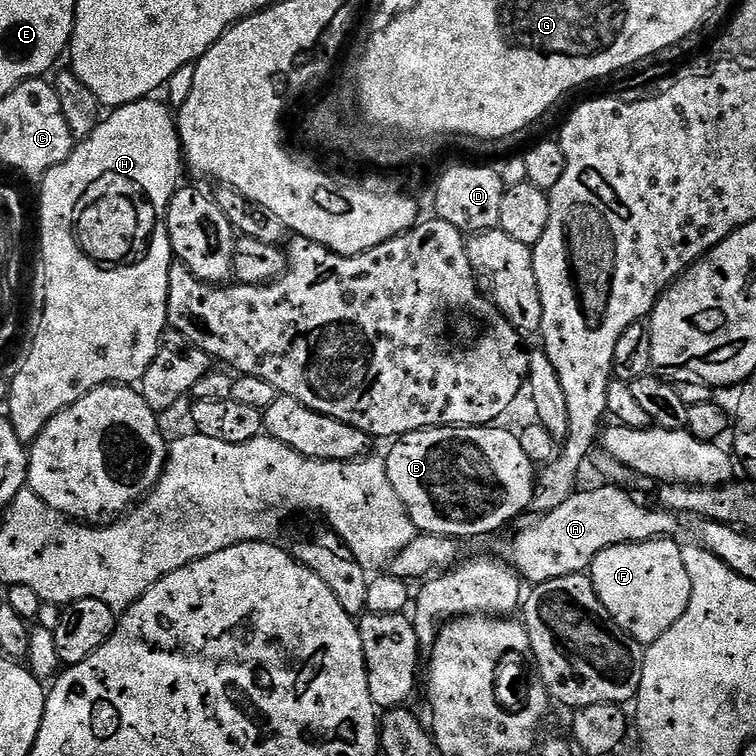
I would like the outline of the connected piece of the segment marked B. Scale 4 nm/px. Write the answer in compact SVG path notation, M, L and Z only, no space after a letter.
M457 426L455 428L423 428L417 432L411 432L399 437L396 444L389 452L386 452L388 462L388 477L390 486L398 490L398 498L406 506L410 518L414 522L417 533L430 536L450 536L453 538L465 538L464 536L488 536L491 532L496 532L500 524L508 524L524 507L531 505L534 500L534 493L538 487L538 468L530 458L526 458L526 450L522 450L522 442L515 431L507 432L501 426L481 426L478 428L465 428Z

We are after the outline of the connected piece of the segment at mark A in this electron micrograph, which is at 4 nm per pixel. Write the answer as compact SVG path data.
M604 486L608 488L588 488L573 492L562 506L554 510L537 515L537 520L532 520L512 541L508 544L506 559L529 585L535 586L542 582L550 582L554 578L566 578L567 576L579 576L591 569L594 558L602 554L602 550L613 548L619 544L647 544L665 538L672 538L679 530L680 524L677 513L667 512L665 508L653 506L647 508L639 504L628 493L629 489L624 486Z

